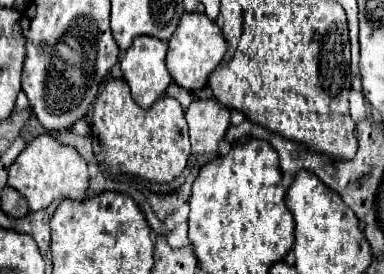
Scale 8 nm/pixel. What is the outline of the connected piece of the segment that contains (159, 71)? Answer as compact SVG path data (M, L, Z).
M137 36L121 56L123 78L141 108L149 108L159 100L171 84L171 74L165 68L165 50L167 42L153 36Z

